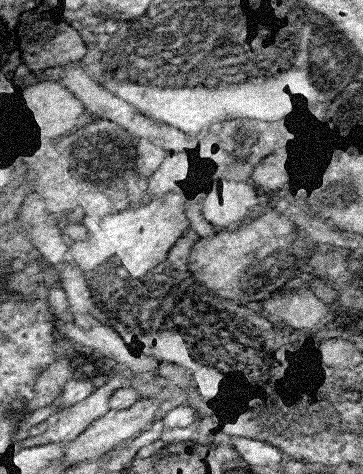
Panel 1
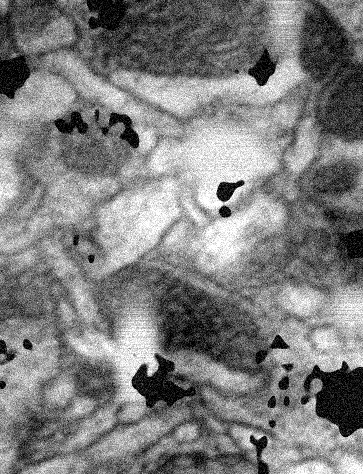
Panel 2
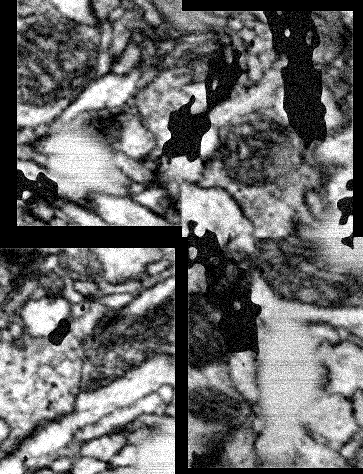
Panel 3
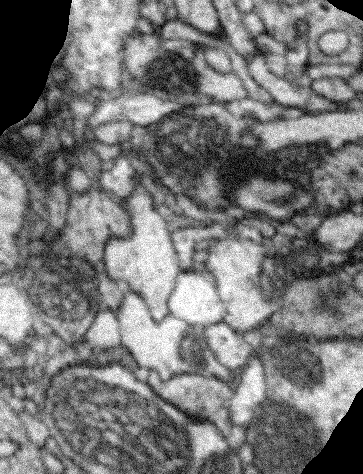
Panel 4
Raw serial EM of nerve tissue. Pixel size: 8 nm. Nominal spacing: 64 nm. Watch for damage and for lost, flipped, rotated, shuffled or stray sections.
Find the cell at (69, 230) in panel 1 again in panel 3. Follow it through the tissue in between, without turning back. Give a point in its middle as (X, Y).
(104, 6)

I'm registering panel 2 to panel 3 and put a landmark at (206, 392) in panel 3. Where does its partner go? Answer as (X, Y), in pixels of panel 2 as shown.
(343, 162)

